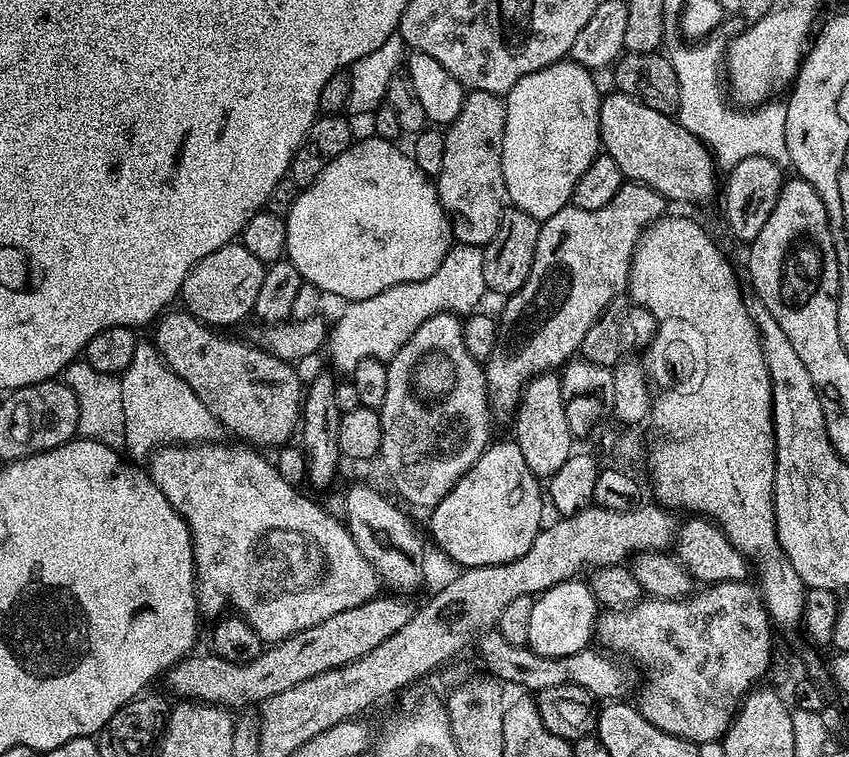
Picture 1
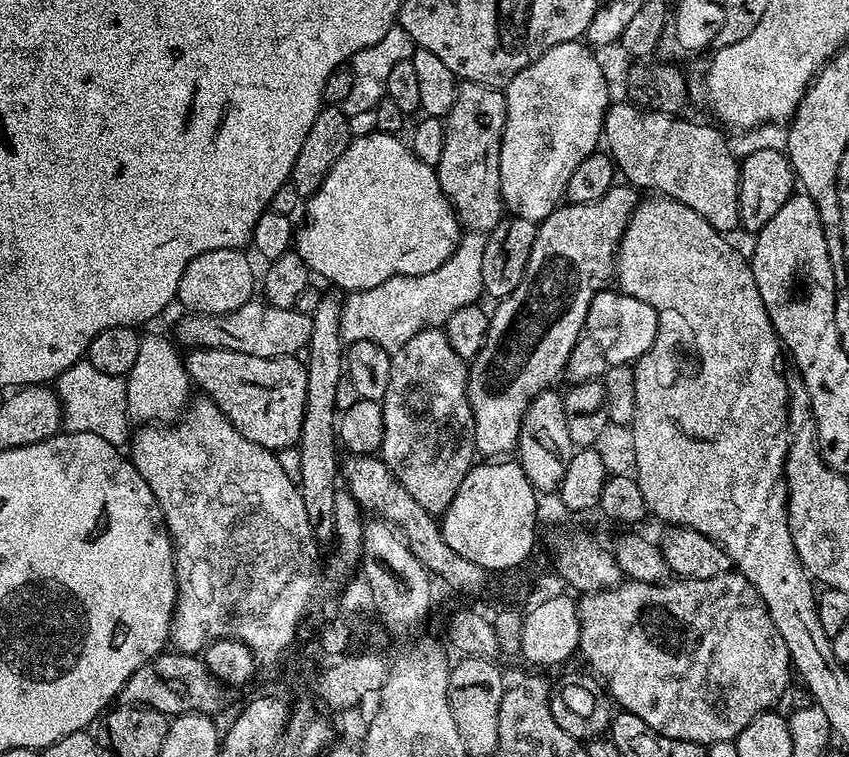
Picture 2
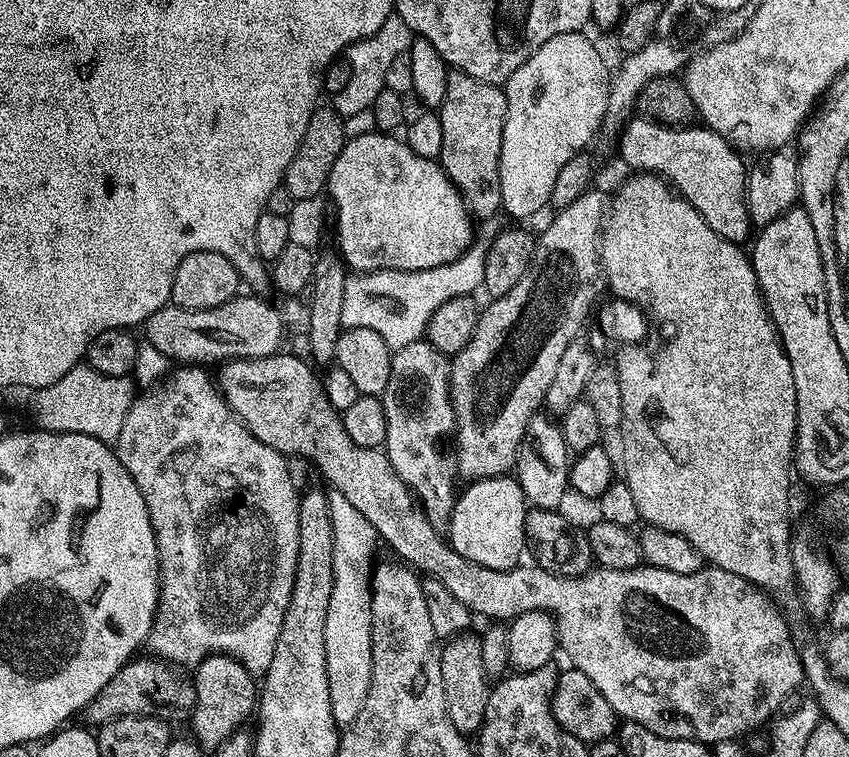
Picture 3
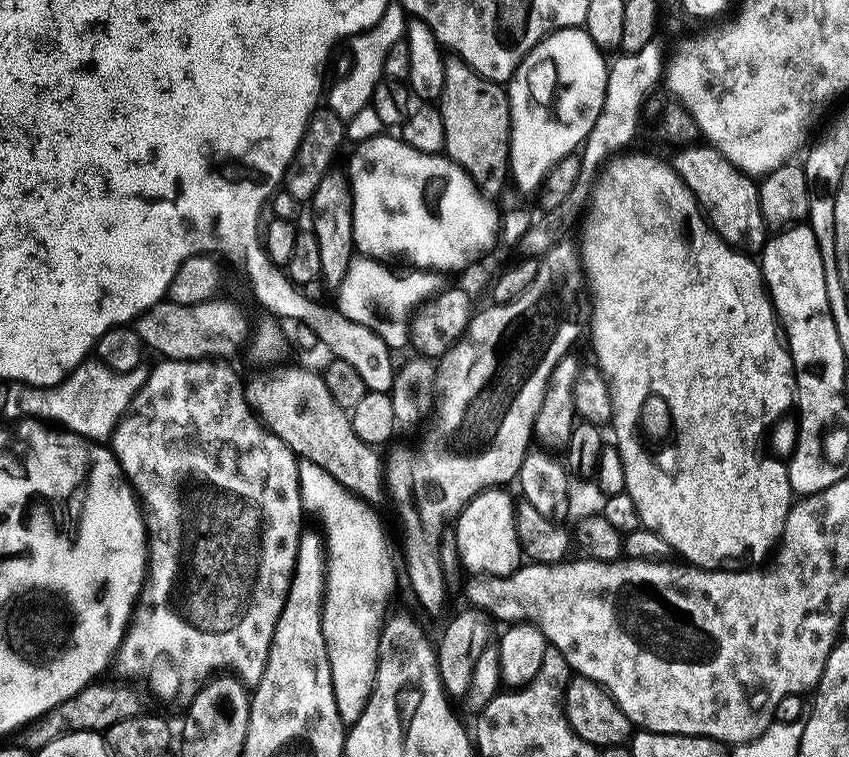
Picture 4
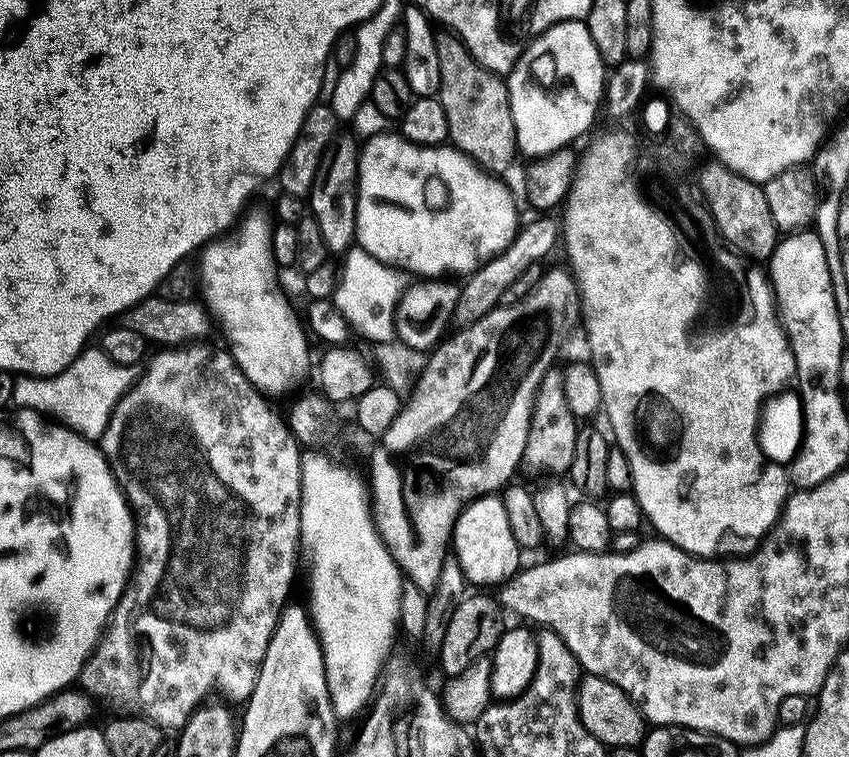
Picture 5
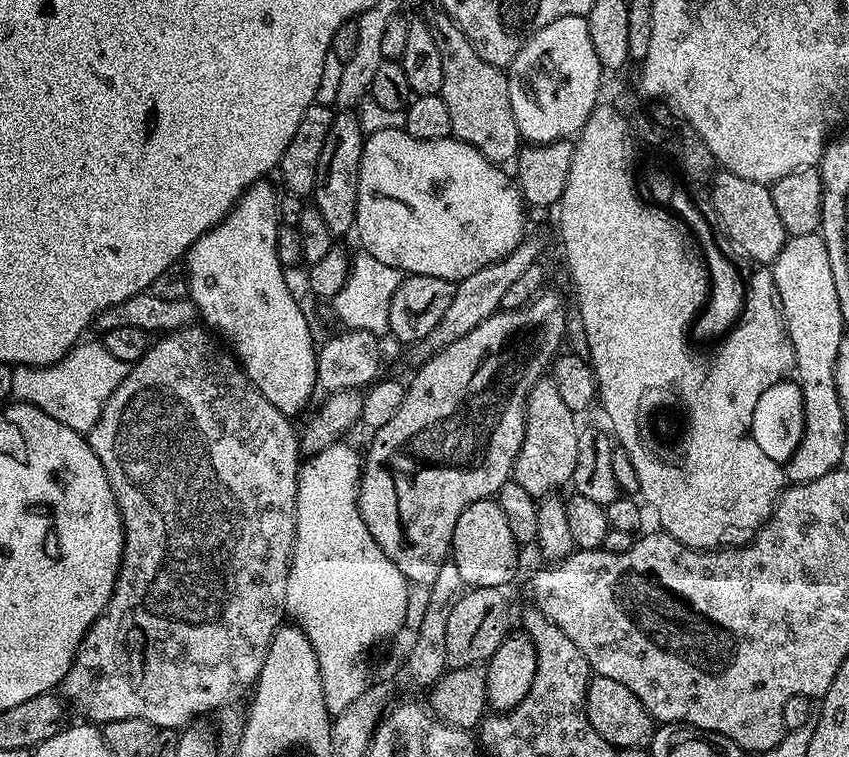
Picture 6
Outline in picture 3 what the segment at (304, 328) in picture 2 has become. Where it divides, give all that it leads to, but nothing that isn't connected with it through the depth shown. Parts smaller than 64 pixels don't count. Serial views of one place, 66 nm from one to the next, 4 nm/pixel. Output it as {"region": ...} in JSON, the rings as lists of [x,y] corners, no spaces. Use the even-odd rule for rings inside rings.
{"region":[[[237,295],[227,304],[206,310],[186,310],[175,306],[159,308],[144,321],[143,339],[168,357],[169,361],[184,366],[204,366],[209,363],[207,360],[256,360],[259,356],[277,355],[279,348],[276,347],[284,340],[284,320],[279,310],[256,296],[244,295]]]}

